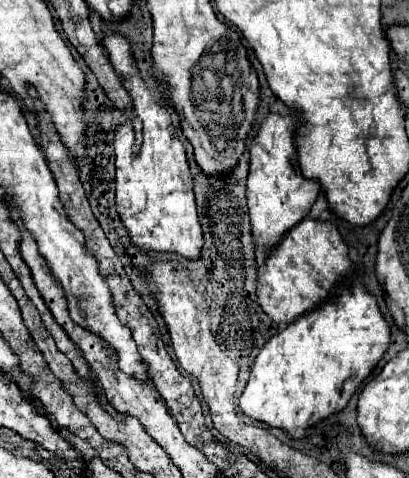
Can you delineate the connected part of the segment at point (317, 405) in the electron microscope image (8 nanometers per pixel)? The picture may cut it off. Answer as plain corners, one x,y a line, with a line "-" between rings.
354,277
344,287
340,287
340,293
336,297
326,299
314,309
314,313
308,313
296,323
286,325
284,331
276,333
276,337
272,337
264,345
264,349
256,357
246,389
238,401
240,411
250,419
266,423
268,427
286,431
292,439
304,439
310,427
348,405
356,389
374,371
374,367
386,353
388,343
390,329
382,319
376,297
366,293
366,287

